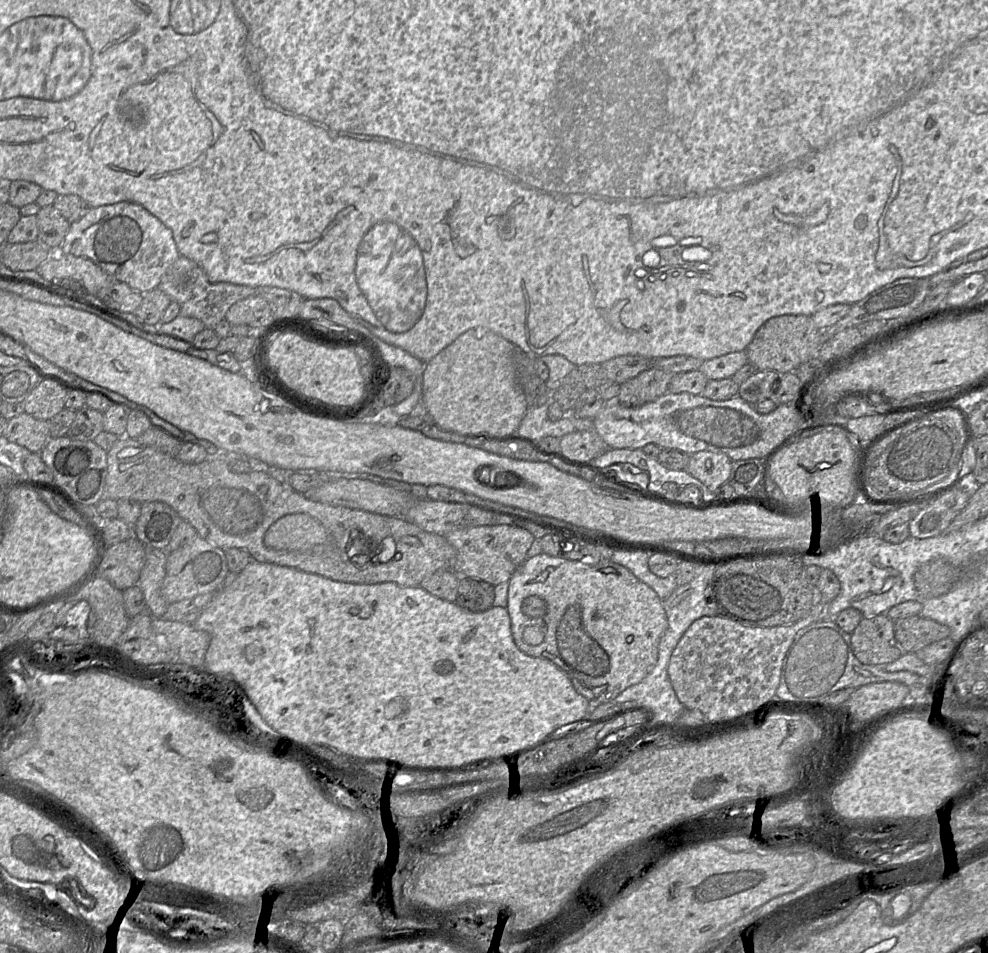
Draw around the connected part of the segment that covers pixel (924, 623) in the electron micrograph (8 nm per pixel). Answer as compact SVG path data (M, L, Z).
M914 615L895 621L895 637L903 650L914 653L950 636L950 629L937 621Z

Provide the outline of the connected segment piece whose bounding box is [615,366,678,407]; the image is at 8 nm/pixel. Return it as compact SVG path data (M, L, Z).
M651 367L636 377L620 384L616 402L626 407L638 407L651 402L669 391L669 384L675 374Z

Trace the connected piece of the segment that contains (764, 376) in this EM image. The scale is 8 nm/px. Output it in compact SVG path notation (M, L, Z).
M760 370L739 385L738 396L754 406L772 396L783 374L774 370Z

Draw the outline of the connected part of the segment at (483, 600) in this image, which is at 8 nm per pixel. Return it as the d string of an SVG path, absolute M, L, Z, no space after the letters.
M460 577L456 603L471 612L483 612L493 607L495 586L483 580Z

